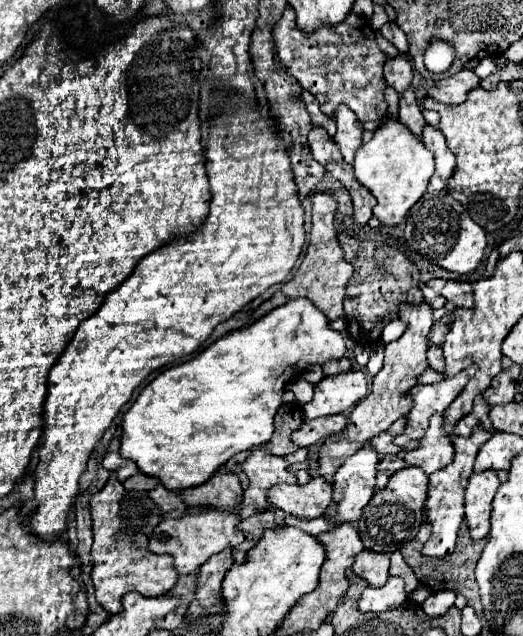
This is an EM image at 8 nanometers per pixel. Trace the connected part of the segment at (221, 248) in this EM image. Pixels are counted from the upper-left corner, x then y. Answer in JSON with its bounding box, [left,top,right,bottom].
[29,98,305,540]

